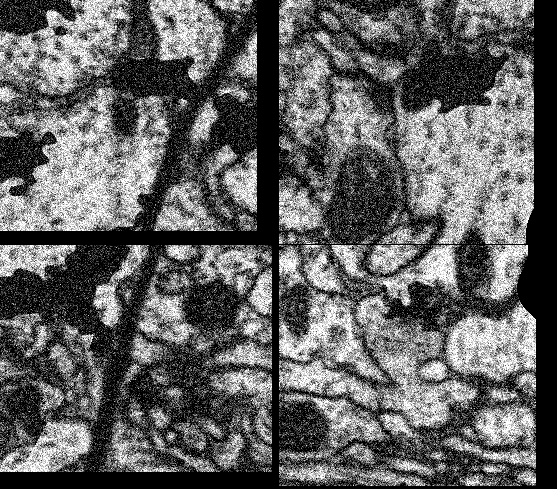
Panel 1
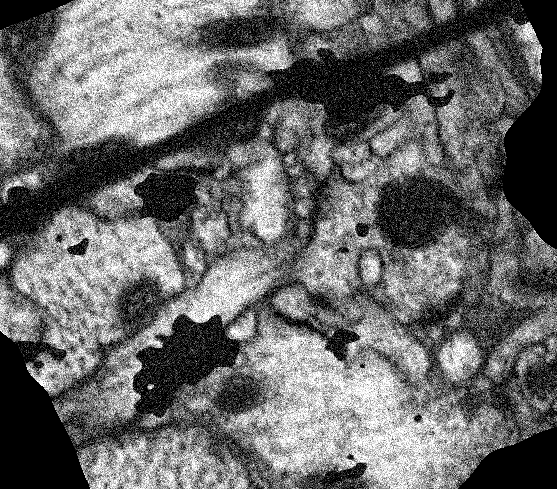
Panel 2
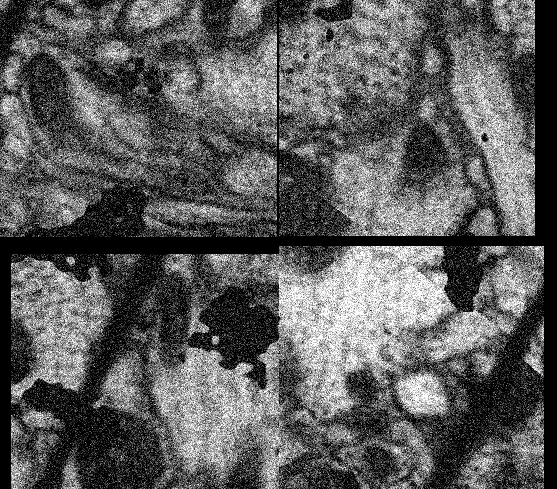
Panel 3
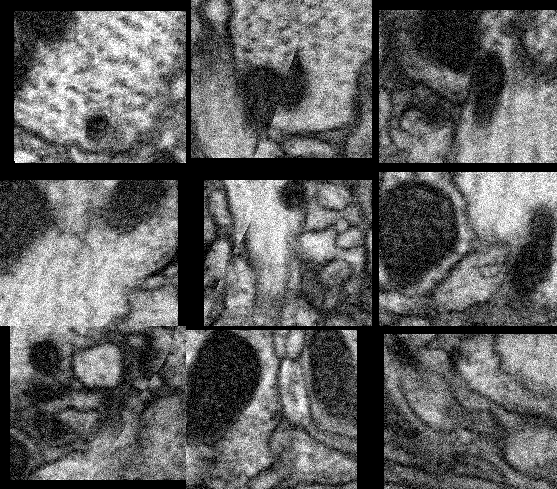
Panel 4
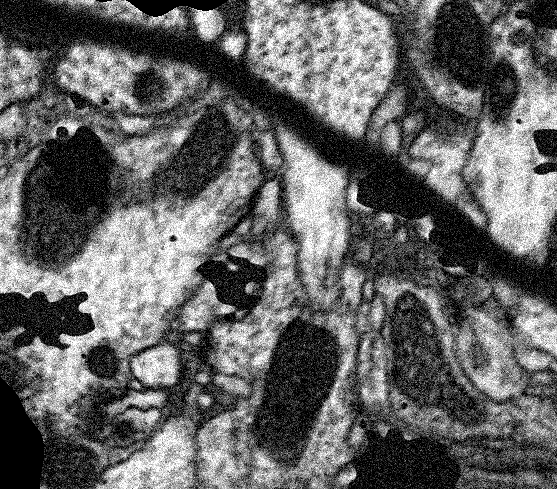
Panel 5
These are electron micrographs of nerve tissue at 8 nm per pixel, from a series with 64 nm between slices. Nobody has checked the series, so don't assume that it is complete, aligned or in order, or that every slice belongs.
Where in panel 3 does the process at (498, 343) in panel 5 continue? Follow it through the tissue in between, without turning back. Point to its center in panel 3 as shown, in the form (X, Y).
(133, 126)

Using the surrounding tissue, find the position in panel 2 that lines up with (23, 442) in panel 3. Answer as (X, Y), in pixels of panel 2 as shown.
(223, 261)

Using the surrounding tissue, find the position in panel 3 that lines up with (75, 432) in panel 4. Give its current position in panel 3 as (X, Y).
(411, 466)

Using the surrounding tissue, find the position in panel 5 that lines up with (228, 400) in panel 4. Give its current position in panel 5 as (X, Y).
(304, 397)

